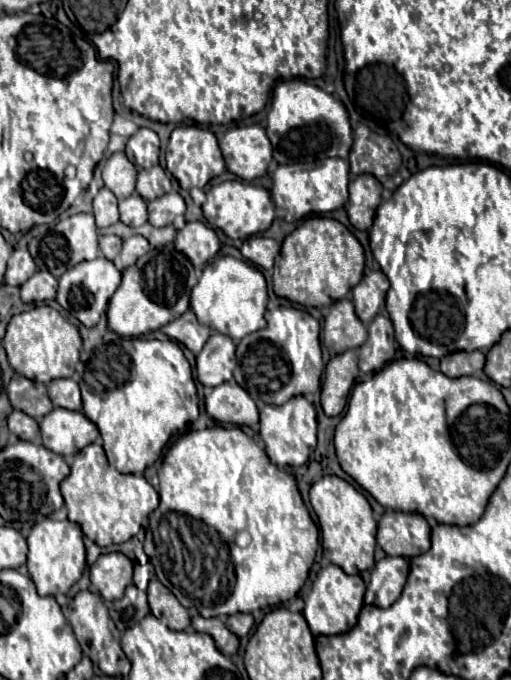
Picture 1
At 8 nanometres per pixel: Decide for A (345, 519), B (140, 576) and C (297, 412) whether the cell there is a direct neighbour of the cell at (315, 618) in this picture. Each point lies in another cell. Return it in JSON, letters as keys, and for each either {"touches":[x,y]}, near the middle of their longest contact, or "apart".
{"A":{"touches":[342,569]},"B":"apart","C":"apart"}

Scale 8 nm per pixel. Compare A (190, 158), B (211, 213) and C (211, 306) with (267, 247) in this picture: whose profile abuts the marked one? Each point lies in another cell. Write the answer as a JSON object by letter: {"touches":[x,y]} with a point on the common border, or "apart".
{"A":"apart","B":{"touches":[252,235]},"C":{"touches":[253,265]}}

